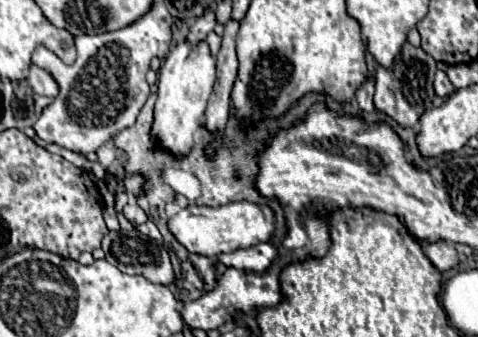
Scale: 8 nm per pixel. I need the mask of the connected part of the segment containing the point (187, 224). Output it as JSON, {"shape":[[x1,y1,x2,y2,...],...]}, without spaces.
{"shape":[[230,202,226,206,208,208,208,206,186,206,174,214,168,222,170,232,194,254,218,256,222,252,250,248,258,242,268,242,276,232,276,218,270,206,260,206,254,202]]}

